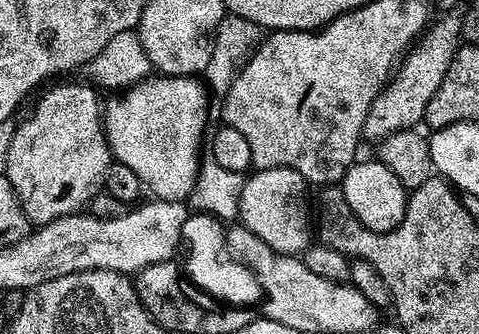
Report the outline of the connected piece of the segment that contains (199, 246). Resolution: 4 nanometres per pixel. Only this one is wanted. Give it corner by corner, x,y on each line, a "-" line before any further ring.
195,212
194,214
188,215
187,221
184,224
181,244
185,250
187,247
187,268
185,264
185,272
186,275
187,272
191,275
188,276
190,283
204,290
216,290
215,288
221,287
227,280
227,284
231,289
227,292
226,303
231,306
255,306
264,299
263,287
259,285
259,279
248,268
243,267
242,264
228,263
229,257
225,251
227,246
227,233
225,231
224,221
220,220
219,217
211,216
207,212

